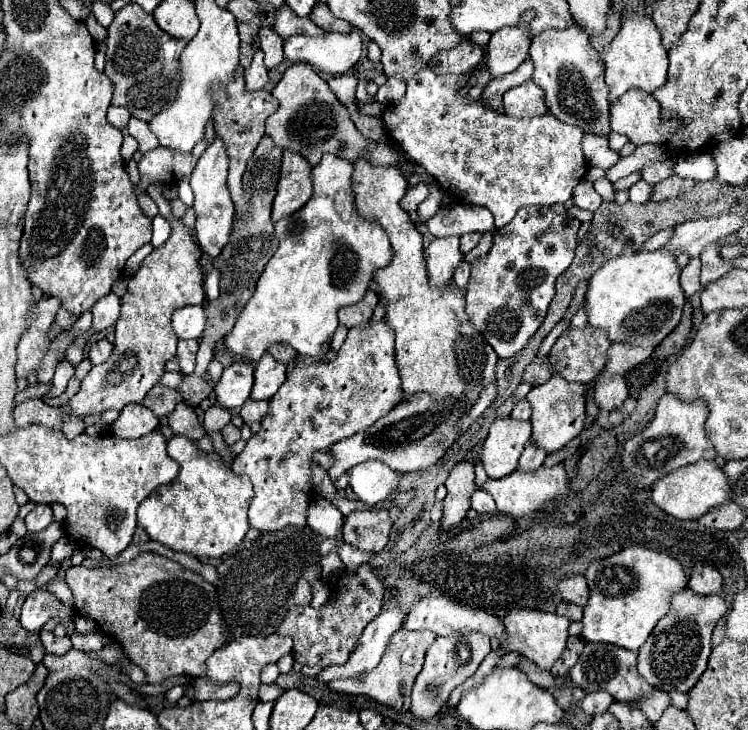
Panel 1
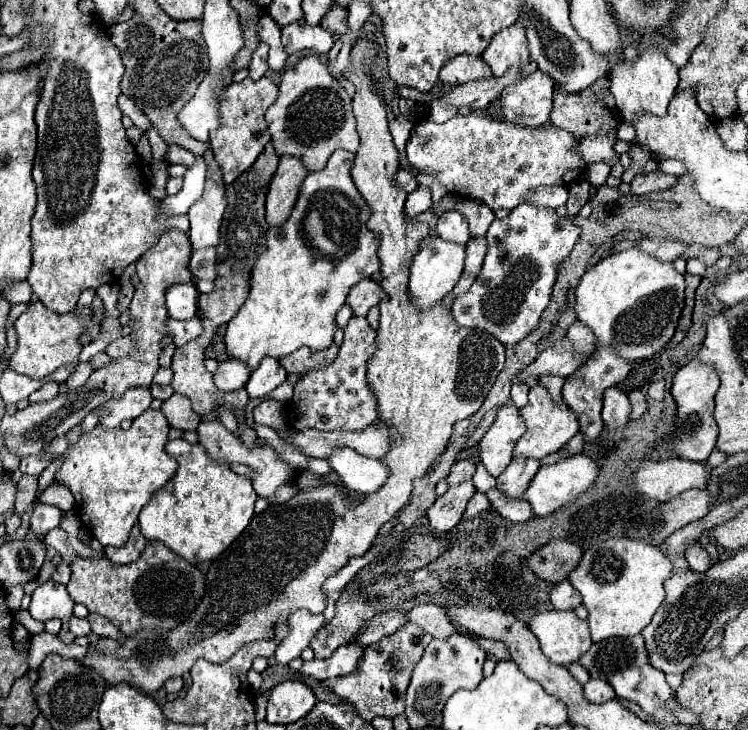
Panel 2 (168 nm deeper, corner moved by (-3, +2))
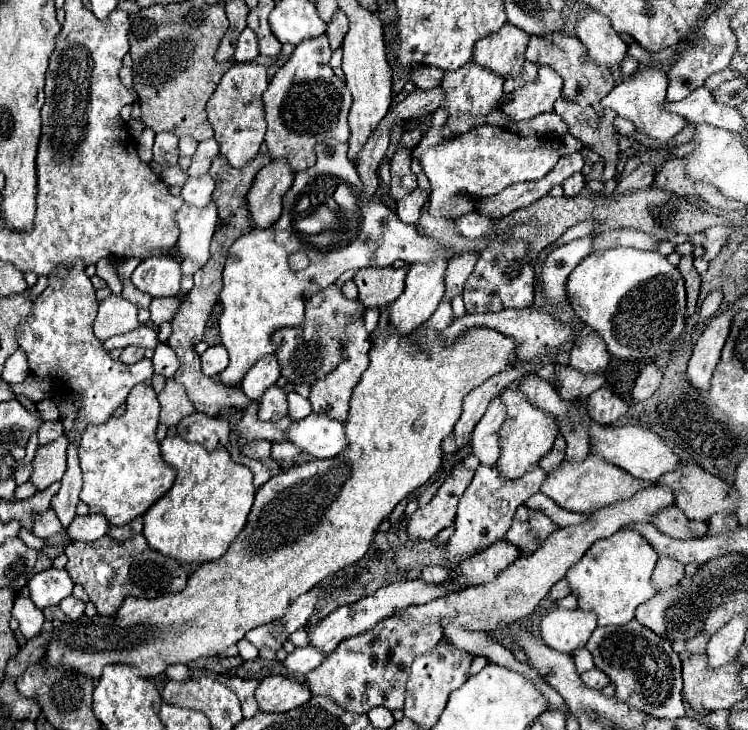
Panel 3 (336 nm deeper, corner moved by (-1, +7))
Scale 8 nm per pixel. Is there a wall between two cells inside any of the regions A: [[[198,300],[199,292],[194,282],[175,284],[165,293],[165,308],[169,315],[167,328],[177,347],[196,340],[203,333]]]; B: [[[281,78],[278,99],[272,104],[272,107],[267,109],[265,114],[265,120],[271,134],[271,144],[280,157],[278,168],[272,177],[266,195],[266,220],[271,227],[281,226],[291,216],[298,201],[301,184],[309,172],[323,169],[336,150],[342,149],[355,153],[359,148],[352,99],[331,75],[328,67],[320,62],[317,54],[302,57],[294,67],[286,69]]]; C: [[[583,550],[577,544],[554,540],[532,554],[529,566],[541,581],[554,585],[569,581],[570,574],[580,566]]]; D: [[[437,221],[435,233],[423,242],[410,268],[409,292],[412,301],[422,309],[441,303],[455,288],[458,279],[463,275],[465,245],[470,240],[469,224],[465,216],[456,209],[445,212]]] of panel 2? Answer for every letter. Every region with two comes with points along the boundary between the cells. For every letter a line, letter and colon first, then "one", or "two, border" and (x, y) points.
A: two, border (197, 316), (184, 320), (169, 318)
B: two, border (280, 157), (285, 154), (293, 155), (309, 171)
C: one
D: two, border (434, 234), (443, 239), (464, 245)

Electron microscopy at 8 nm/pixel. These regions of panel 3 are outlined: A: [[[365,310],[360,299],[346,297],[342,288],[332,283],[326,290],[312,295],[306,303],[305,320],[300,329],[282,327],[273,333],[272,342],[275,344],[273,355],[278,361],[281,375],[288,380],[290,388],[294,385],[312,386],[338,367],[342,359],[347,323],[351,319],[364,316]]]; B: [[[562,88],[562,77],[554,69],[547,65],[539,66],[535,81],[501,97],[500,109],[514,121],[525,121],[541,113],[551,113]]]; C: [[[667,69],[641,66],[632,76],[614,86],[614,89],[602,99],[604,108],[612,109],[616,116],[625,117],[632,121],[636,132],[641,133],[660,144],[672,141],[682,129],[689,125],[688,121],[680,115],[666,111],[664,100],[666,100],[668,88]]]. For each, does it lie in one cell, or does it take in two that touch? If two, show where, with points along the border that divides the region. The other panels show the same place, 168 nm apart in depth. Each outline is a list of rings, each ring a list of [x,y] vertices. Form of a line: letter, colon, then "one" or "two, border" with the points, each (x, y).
A: one
B: one
C: one

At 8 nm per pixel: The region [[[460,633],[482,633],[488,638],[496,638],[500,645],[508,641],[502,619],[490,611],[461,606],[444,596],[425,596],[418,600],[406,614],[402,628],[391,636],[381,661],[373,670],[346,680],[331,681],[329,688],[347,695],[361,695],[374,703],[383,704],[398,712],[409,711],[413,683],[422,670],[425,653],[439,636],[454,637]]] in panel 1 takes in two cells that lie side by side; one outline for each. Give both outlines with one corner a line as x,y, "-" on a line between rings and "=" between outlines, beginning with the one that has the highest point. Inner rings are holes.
425,596
418,600
410,612
406,614
402,627
411,631
429,630
430,632
434,632
438,637
454,637
459,636
460,633
482,633
490,639
496,638
499,640
500,645
504,645
504,642
508,641
508,634
504,623
498,616
483,609
461,606
461,604
455,603
444,596
=
402,627
391,636
381,661
373,670
346,680
331,681
329,688
347,695
361,695
374,703
383,704
398,712
409,711
413,683
422,670
425,653
438,638
429,630
406,630

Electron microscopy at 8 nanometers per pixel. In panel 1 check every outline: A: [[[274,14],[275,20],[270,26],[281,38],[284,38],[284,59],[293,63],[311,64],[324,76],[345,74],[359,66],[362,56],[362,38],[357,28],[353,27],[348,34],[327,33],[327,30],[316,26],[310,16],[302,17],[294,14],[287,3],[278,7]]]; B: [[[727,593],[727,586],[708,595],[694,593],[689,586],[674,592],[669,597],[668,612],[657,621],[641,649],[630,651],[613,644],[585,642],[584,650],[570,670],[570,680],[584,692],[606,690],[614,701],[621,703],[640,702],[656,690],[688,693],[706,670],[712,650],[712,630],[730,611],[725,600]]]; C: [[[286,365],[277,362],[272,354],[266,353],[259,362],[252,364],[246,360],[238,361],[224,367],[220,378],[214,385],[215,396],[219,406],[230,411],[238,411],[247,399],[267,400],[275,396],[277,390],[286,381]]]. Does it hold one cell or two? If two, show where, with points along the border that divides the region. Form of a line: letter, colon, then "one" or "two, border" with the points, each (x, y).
A: two, border (326, 33), (323, 35), (293, 33), (284, 39)
B: two, border (638, 651), (635, 663), (637, 672), (656, 689)
C: two, border (254, 364), (253, 383), (249, 398)

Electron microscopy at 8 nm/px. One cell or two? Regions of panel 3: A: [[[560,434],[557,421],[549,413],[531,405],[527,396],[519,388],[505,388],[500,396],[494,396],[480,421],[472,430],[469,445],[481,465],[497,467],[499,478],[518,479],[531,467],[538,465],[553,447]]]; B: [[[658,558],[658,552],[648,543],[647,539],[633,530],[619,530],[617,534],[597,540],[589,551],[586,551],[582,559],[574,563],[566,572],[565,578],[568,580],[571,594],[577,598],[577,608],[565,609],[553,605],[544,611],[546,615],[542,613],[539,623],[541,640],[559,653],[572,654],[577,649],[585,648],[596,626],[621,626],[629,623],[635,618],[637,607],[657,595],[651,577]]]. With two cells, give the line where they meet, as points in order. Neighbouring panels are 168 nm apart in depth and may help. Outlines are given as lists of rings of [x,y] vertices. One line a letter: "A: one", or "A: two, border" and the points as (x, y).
A: two, border (500, 396), (501, 403), (505, 407), (505, 419), (497, 431), (500, 452), (495, 466)
B: two, border (576, 608), (590, 610), (596, 617), (597, 625)

